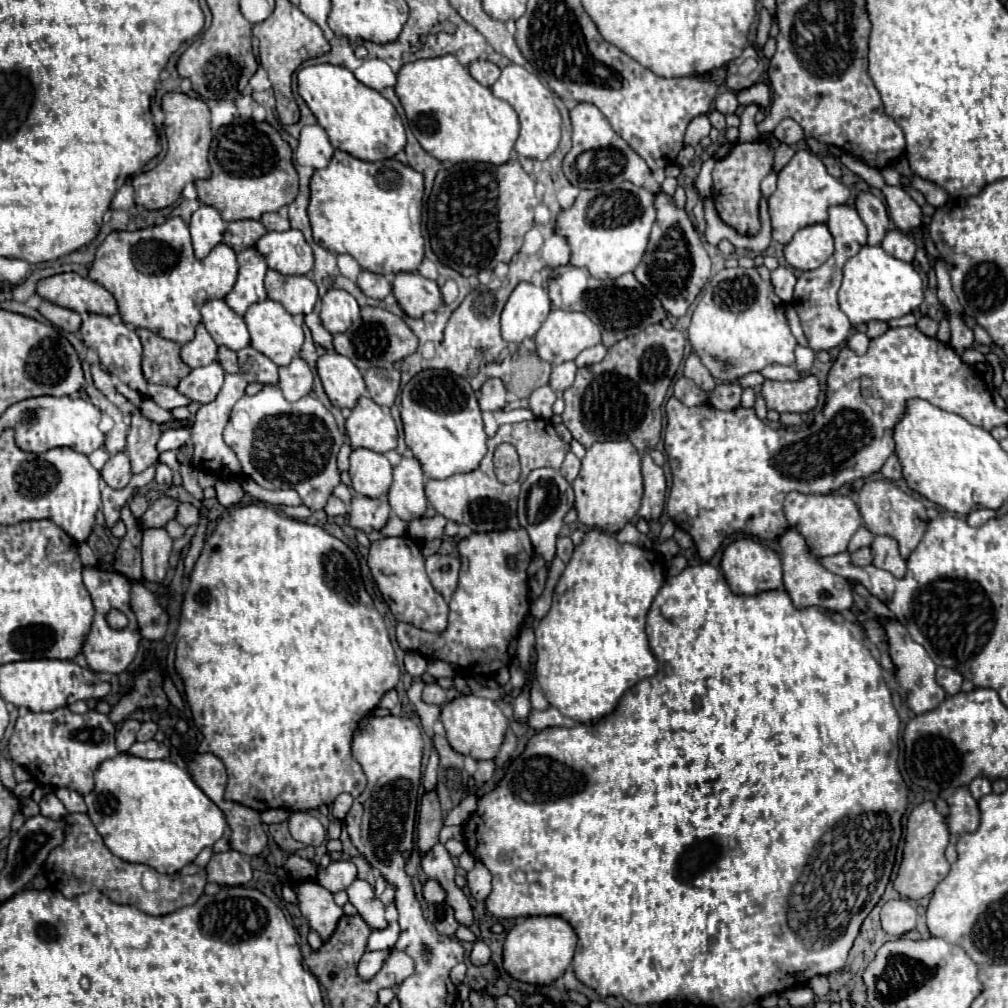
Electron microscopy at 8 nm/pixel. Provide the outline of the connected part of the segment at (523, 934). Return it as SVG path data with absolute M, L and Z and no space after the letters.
M523 917L517 919L513 929L505 937L503 945L503 967L505 971L523 983L549 985L563 975L571 965L577 945L577 935L573 927L561 917Z

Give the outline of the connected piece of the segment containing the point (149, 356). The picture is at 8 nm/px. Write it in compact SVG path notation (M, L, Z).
M137 329L143 343L143 375L149 383L177 387L191 371L179 357L181 345L155 335L149 329Z

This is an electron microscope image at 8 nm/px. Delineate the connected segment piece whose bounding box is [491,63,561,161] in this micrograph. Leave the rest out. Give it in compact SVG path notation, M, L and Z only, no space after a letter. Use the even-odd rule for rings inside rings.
M515 63L507 65L501 71L501 77L491 87L491 91L495 97L507 101L519 115L521 131L515 141L515 153L529 157L529 159L541 159L541 161L547 159L557 149L559 139L561 139L561 115L555 107L553 91L547 85L543 85L535 73L527 71L521 65L515 65Z

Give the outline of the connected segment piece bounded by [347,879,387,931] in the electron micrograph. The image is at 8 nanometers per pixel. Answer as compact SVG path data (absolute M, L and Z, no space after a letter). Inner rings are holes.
M353 881L353 885L347 889L349 901L355 905L355 909L359 911L359 915L363 917L363 921L373 929L385 929L387 921L385 921L385 905L381 903L379 897L375 897L373 887L367 881Z

